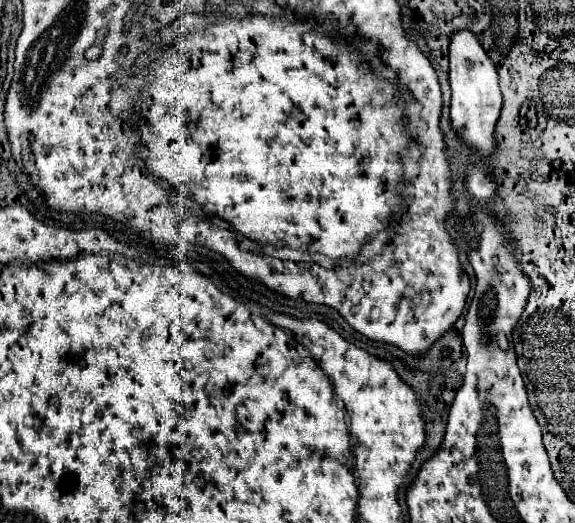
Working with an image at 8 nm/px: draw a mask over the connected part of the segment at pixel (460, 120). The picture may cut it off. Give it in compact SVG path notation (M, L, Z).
M468 29L454 31L450 37L450 87L452 87L452 105L450 117L452 127L458 131L464 141L484 155L494 151L494 127L502 109L502 95L498 87L498 73L492 59L482 49L476 35Z

